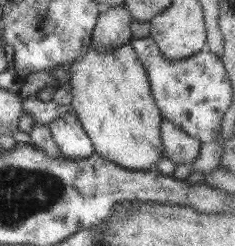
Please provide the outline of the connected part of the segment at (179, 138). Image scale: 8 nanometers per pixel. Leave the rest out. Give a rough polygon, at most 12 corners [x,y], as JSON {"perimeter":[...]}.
{"perimeter":[[160,121],[164,157],[175,165],[192,164],[200,140],[172,121]]}

